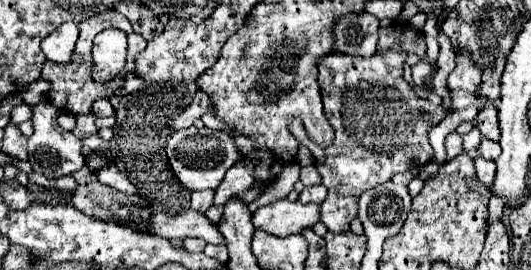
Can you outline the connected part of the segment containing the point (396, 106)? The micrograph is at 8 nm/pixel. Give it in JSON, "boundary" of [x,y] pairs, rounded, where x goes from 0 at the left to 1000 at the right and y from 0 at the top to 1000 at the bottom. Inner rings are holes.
{"boundary":[[[742,85],[716,107],[712,189],[701,211],[663,211],[629,189],[599,226],[610,411],[637,507],[629,537],[618,544],[614,581],[614,552],[591,537],[573,478],[550,478],[550,500],[588,559],[595,589],[591,611],[606,648],[606,678],[618,693],[618,730],[603,759],[603,819],[625,863],[652,863],[659,848],[659,819],[674,789],[674,737],[689,700],[734,670],[746,641],[780,633],[814,596],[817,559],[806,522],[806,485],[840,433],[840,411],[829,389],[791,367],[780,322],[757,285],[765,204],[787,189],[787,152],[791,137],[768,85]],[[795,411],[806,426],[802,441],[791,433]]]}

